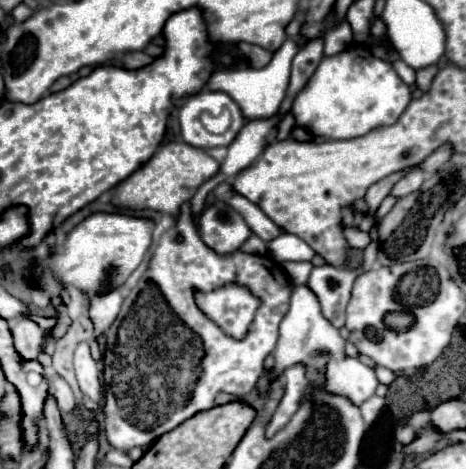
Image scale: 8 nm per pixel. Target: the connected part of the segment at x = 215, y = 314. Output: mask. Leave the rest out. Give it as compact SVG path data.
M225 284L211 292L195 290L195 304L227 336L243 340L261 300L245 286Z

